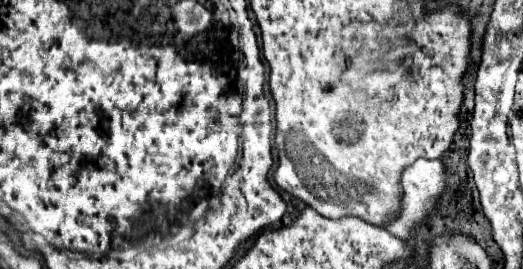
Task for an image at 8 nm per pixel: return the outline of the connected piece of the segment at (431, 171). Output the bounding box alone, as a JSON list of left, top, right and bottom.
[386,158,446,238]

